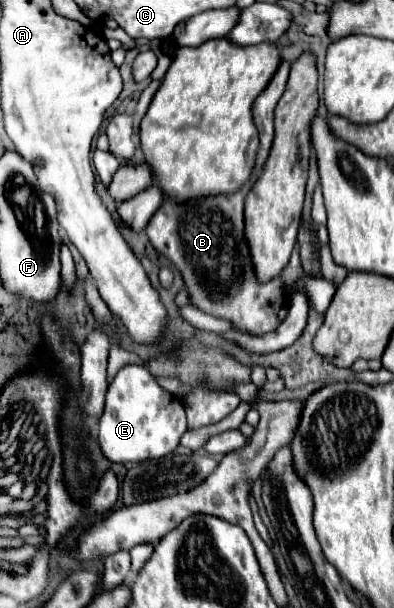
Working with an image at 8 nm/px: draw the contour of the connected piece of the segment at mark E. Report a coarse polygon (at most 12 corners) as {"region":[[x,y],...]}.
{"region":[[143,364],[107,388],[99,444],[111,462],[173,452],[183,404]]}

